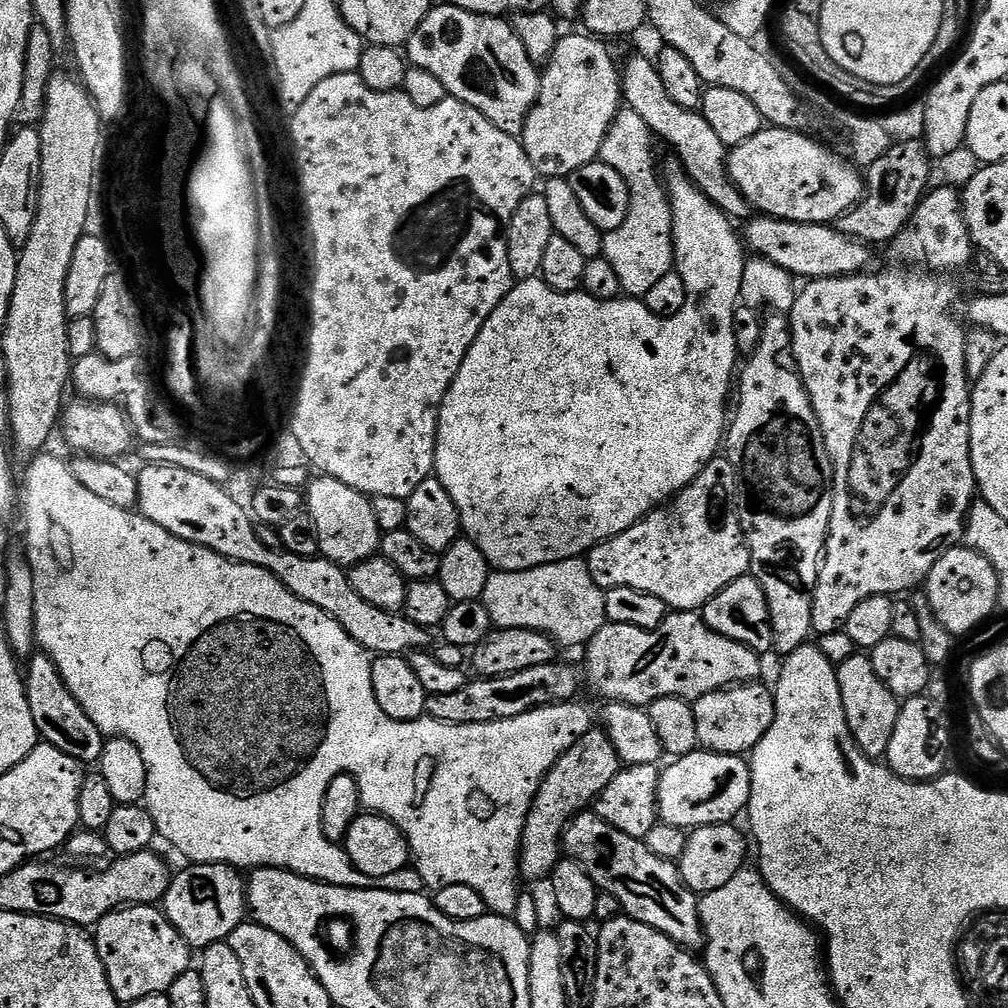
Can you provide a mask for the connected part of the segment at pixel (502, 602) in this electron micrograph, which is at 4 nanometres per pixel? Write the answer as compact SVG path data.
M583 559L559 560L521 572L493 571L482 597L493 625L547 632L557 645L587 645L606 623L605 589L596 585Z

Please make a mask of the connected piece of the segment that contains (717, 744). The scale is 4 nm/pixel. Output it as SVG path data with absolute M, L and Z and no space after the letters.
M764 682L734 684L731 688L719 688L698 698L692 704L692 709L694 722L698 722L700 748L738 756L751 753L766 730L770 730L776 713L776 697L773 689L769 685L767 688Z

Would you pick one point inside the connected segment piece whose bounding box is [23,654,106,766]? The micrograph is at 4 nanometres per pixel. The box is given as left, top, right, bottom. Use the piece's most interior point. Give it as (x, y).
(59, 719)

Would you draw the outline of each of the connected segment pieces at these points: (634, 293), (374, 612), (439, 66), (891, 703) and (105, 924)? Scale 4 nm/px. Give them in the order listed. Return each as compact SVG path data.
M624 106L614 118L598 157L606 162L606 166L614 166L622 178L626 178L626 186L630 190L630 210L626 222L622 222L618 230L605 235L602 255L608 259L610 266L614 266L621 289L632 298L642 298L674 268L672 206L662 176L656 173L652 143L654 137L646 122L642 122L641 116L634 114L632 108Z
M145 463L136 476L138 486L138 511L150 522L162 526L170 534L200 548L209 548L234 560L238 564L253 564L277 576L302 602L318 606L318 610L334 618L362 646L364 651L376 656L404 656L413 650L429 647L429 629L410 622L410 618L400 612L378 610L370 606L350 586L348 574L340 565L324 559L323 556L299 556L283 550L267 548L258 542L257 525L244 508L231 496L229 489L222 484L215 484L191 470L180 469L178 465Z
M451 2L432 6L421 25L406 43L406 59L413 68L428 70L446 86L449 97L469 104L482 113L487 120L494 122L498 130L519 137L524 130L524 117L532 107L540 86L541 69L532 61L530 54L513 30L507 19L498 16L479 16L462 10Z
M857 654L846 658L836 669L838 686L842 690L842 706L846 712L846 722L856 745L873 758L888 755L890 734L894 734L894 722L898 722L901 701L874 674L874 666L867 655Z
M134 904L121 906L116 911L106 914L94 925L96 949L102 958L102 966L106 970L106 978L114 990L121 1005L131 1006L136 1000L147 996L158 996L167 993L168 987L183 972L189 971L194 955L193 949L182 938L182 934L159 907L150 904Z

